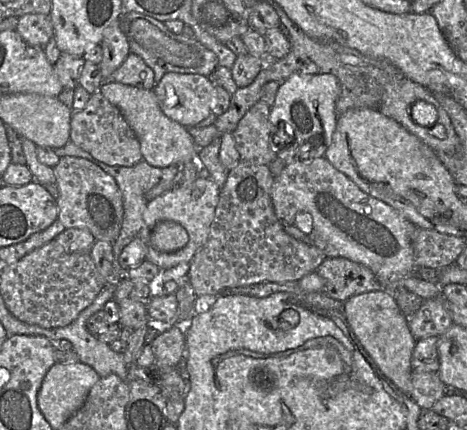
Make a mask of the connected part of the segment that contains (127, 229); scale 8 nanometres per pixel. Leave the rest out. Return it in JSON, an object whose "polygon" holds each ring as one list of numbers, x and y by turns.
{"polygon":[[71,140,68,141,63,147,55,148,53,150,60,158,64,156,73,156,87,159,101,167,115,179,122,193,124,210,119,236,113,242,113,271,116,281,119,281,125,276,125,272,127,271,119,264,119,255,124,247,128,245,136,236,138,236,138,232,143,226,143,215,148,204,145,198,146,192,155,185,159,184,161,181,172,181,183,165,173,164,165,168,159,168,150,165,145,159,142,159,133,166,111,166,95,159,89,152,76,146]]}

